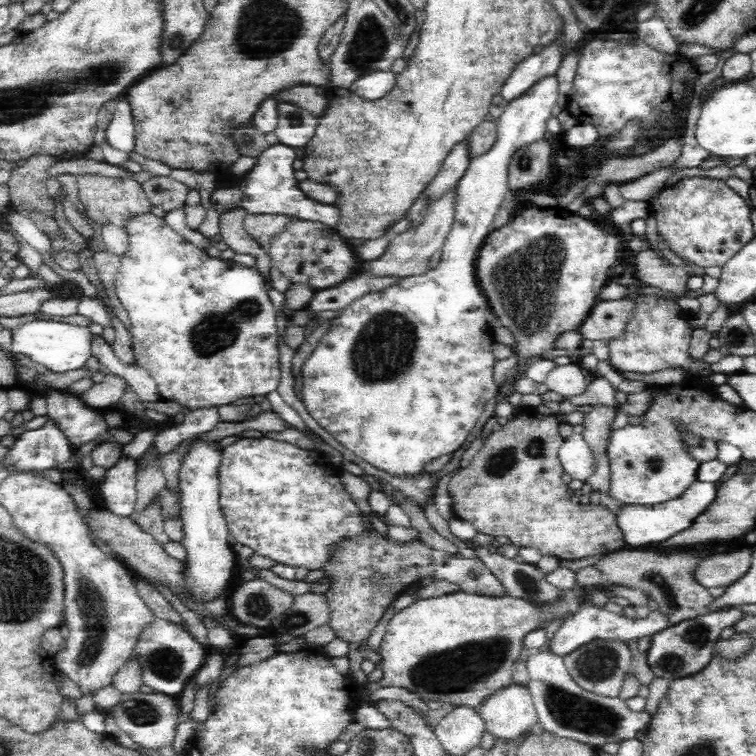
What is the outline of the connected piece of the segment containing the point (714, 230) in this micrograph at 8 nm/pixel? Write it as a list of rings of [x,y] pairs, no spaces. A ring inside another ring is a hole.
[[[690,177],[666,187],[649,205],[656,211],[658,232],[670,249],[702,268],[723,264],[748,244],[755,235],[750,221],[750,207],[725,181],[708,177]]]

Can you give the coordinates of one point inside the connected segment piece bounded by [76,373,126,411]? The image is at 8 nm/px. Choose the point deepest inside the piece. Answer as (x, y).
(103, 395)

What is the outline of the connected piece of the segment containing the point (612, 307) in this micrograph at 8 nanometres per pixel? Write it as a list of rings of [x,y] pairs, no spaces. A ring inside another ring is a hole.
[[[624,298],[597,301],[577,331],[584,340],[604,339],[607,342],[621,331],[630,307],[629,300]]]

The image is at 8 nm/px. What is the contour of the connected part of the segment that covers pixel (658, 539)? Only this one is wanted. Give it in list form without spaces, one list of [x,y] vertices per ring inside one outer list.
[[[698,481],[694,482],[684,493],[682,498],[666,502],[666,504],[656,504],[652,507],[626,506],[624,514],[617,517],[618,525],[624,530],[627,536],[627,547],[638,548],[638,546],[648,546],[662,544],[673,538],[674,535],[681,534],[689,530],[696,518],[702,516],[712,502],[716,500],[718,492],[718,481]]]

